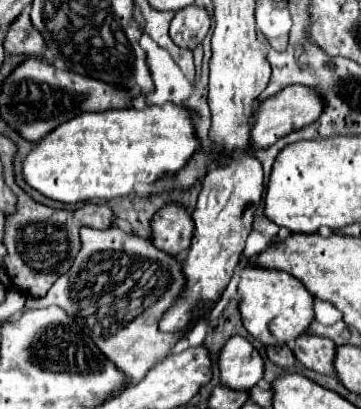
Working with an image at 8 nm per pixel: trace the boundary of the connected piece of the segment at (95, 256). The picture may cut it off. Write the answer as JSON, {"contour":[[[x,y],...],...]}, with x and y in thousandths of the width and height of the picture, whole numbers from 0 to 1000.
{"contour":[[[224,557],[224,611],[208,626],[202,650],[186,670],[169,670],[158,689],[136,704],[125,724],[75,724],[75,753],[130,753],[130,748],[169,748],[219,797],[224,807],[274,846],[280,861],[307,875],[330,905],[341,905],[357,919],[357,944],[380,939],[424,890],[435,890],[446,875],[457,875],[474,851],[507,831],[507,817],[457,817],[440,807],[440,778],[457,768],[501,724],[512,709],[512,670],[507,645],[424,601],[418,577],[380,577],[363,567],[341,567],[335,557],[296,557],[296,562],[263,562],[263,557]]]}

